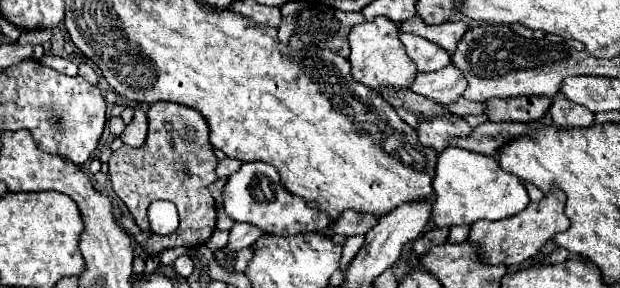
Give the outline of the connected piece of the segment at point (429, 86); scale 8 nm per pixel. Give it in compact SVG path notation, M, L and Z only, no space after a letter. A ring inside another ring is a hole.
M454 64L444 66L436 72L418 72L416 80L412 84L412 92L422 94L426 98L436 98L436 102L448 102L454 104L464 90L468 88L468 82L460 68Z

